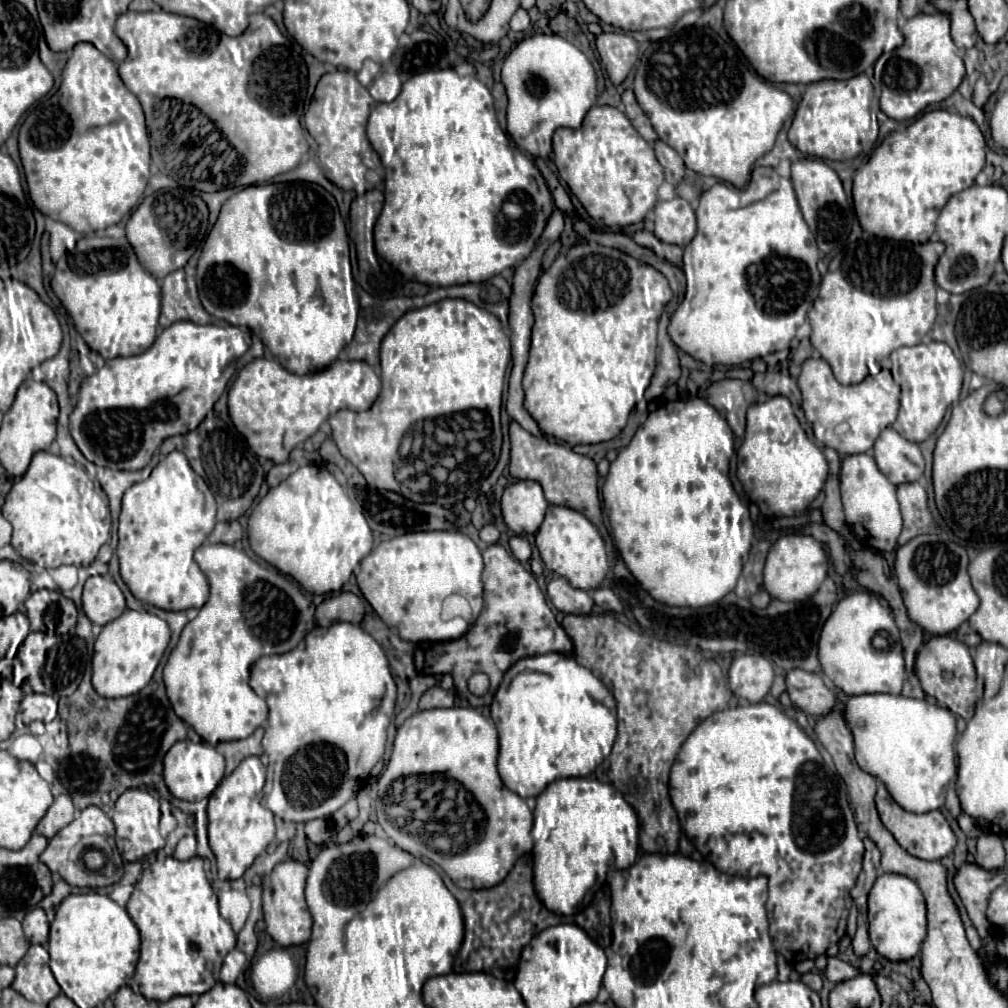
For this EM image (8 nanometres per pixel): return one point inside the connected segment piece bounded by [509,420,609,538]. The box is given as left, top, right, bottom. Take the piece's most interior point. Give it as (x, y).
(568, 479)

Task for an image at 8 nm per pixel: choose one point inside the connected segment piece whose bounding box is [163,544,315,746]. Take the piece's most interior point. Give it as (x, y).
(207, 676)

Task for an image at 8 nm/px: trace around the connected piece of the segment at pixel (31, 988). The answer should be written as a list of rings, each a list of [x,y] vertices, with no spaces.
[[[31,946],[15,970],[17,976],[11,986],[31,1002],[47,1004],[61,992],[49,968],[49,952],[45,946]]]

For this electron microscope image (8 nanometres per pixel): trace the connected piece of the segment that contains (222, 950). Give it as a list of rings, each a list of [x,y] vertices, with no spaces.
[[[169,856],[163,862],[149,864],[141,880],[135,884],[135,890],[127,902],[127,912],[141,932],[141,956],[129,982],[135,993],[149,1000],[165,1002],[173,996],[193,996],[213,988],[219,978],[223,958],[235,948],[235,932],[231,924],[219,914],[217,896],[205,878],[203,860],[199,856],[187,862],[179,862]]]

